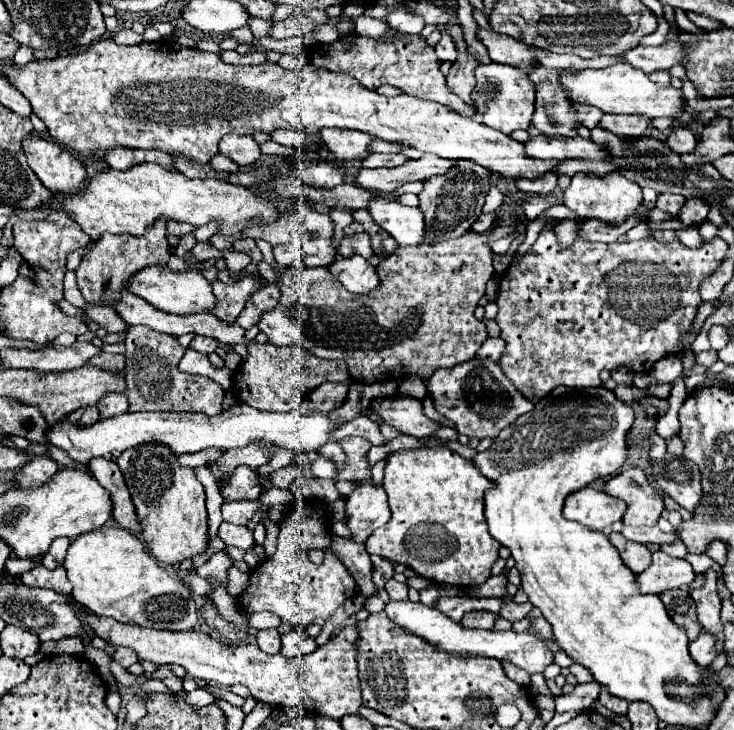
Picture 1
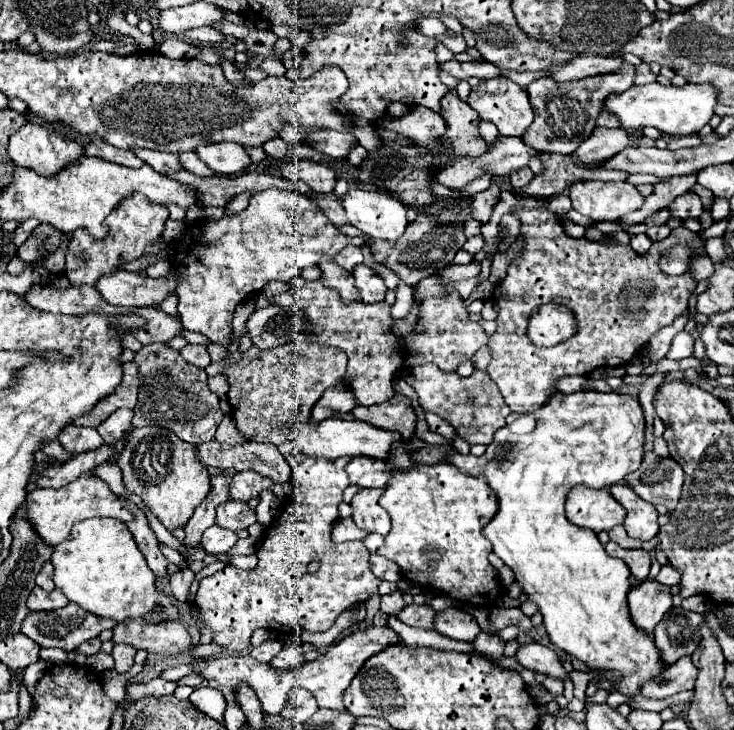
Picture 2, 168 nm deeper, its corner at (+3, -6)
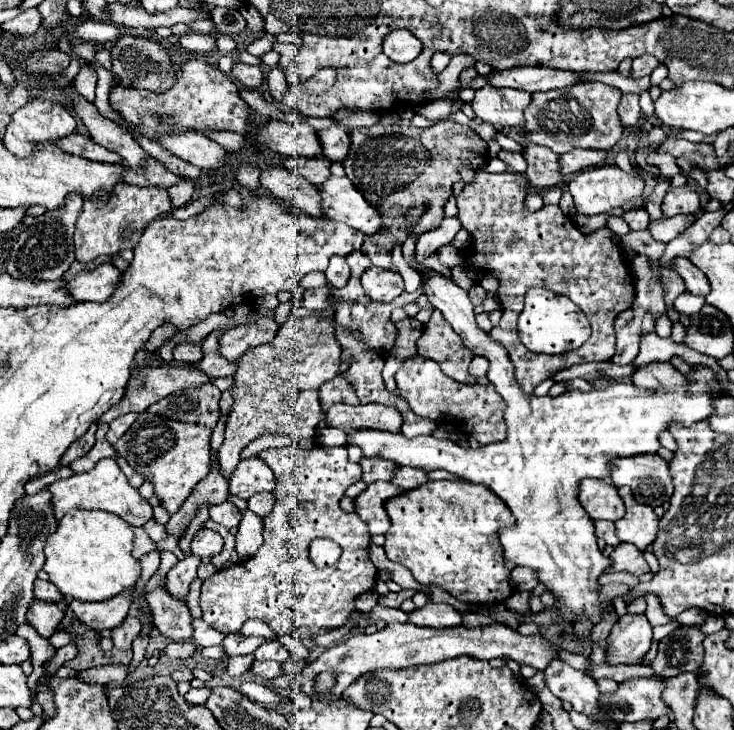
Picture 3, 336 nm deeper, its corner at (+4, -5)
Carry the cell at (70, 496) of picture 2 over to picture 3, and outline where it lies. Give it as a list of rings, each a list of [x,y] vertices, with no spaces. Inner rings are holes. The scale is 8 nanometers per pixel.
[[[102,459],[88,473],[80,473],[80,475],[72,475],[68,479],[56,481],[56,483],[48,485],[48,491],[52,493],[50,505],[52,505],[56,521],[60,521],[70,509],[100,509],[100,511],[108,511],[108,513],[114,513],[114,515],[122,517],[132,527],[142,527],[146,521],[152,519],[150,503],[140,497],[138,489],[130,487],[126,475],[120,471],[120,467],[118,467],[118,463],[114,459]]]

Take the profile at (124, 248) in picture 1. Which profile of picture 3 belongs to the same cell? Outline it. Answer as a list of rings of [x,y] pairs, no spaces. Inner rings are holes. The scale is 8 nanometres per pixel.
[[[118,183],[112,191],[112,197],[106,205],[84,201],[84,207],[76,221],[74,243],[76,243],[76,261],[90,263],[100,255],[116,255],[126,247],[136,247],[144,227],[156,217],[168,213],[172,203],[168,191],[158,187],[138,187],[130,183]]]

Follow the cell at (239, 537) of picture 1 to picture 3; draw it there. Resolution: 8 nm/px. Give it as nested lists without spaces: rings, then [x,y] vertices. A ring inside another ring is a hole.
[[[202,529],[194,535],[190,549],[192,549],[192,553],[196,553],[200,557],[214,557],[222,551],[222,545],[224,545],[224,539],[220,537],[218,531]]]

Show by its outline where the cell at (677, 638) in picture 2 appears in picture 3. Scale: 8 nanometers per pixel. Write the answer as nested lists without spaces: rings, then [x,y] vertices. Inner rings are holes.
[[[678,625],[658,643],[658,655],[652,661],[656,675],[670,679],[686,671],[696,671],[704,661],[704,639],[706,635],[698,625]]]

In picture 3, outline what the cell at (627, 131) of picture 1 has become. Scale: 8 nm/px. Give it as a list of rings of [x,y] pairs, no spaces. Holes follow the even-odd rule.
[[[576,149],[576,151],[568,151],[562,155],[560,159],[560,167],[564,175],[588,169],[588,167],[598,167],[608,163],[606,159],[610,157],[612,151],[584,151],[584,149]]]

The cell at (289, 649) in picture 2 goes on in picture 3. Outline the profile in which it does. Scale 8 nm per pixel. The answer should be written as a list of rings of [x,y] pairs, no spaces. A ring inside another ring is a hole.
[[[254,661],[250,667],[250,673],[260,679],[274,679],[284,675],[284,669],[282,669],[282,663],[276,663],[276,661]]]

